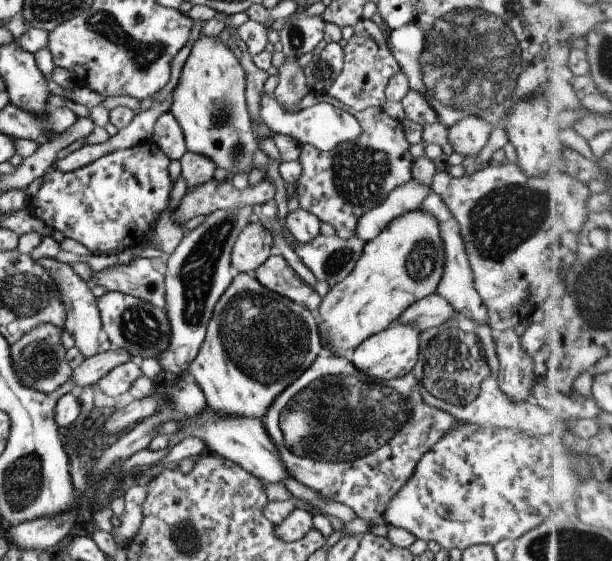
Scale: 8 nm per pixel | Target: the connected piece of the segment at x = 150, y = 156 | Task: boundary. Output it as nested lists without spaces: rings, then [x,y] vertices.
[[[147,142],[142,143],[141,145],[135,145],[134,147],[129,147],[128,149],[121,149],[118,151],[113,151],[112,153],[102,156],[100,159],[93,161],[91,164],[85,165],[83,168],[78,168],[70,173],[62,173],[61,171],[52,171],[47,172],[47,174],[42,178],[42,186],[40,190],[36,192],[36,196],[32,196],[32,199],[27,203],[27,208],[31,214],[42,220],[42,223],[46,227],[50,227],[56,232],[61,232],[66,239],[74,239],[76,242],[88,247],[88,250],[91,253],[107,253],[112,251],[124,251],[130,249],[131,247],[140,248],[145,242],[146,232],[152,226],[154,220],[159,219],[159,215],[162,210],[166,208],[168,204],[169,194],[173,188],[172,180],[170,180],[168,167],[171,160],[168,159],[168,156],[155,143]]]

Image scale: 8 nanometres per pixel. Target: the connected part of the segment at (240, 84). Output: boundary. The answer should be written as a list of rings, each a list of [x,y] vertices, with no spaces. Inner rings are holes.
[[[200,37],[192,51],[177,87],[172,91],[170,114],[181,125],[187,152],[208,158],[215,168],[226,172],[236,168],[235,175],[255,167],[259,143],[245,98],[245,73],[238,63],[235,48],[221,44],[217,37]]]

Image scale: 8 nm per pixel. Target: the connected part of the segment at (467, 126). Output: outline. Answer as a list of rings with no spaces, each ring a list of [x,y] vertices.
[[[466,116],[449,130],[448,143],[452,145],[454,153],[478,157],[486,147],[491,134],[488,121],[476,116]]]

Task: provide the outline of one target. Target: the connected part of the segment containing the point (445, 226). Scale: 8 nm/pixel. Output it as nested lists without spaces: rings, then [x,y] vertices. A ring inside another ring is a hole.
[[[434,191],[426,196],[419,210],[430,214],[437,221],[439,232],[441,233],[445,264],[443,267],[443,276],[436,292],[444,299],[447,299],[460,315],[468,317],[475,324],[490,326],[487,307],[482,303],[478,292],[473,286],[473,271],[469,266],[465,247],[460,237],[460,228],[455,217],[450,215],[442,198]]]

